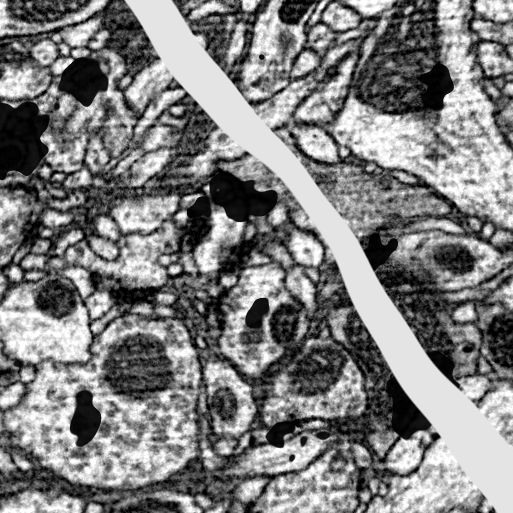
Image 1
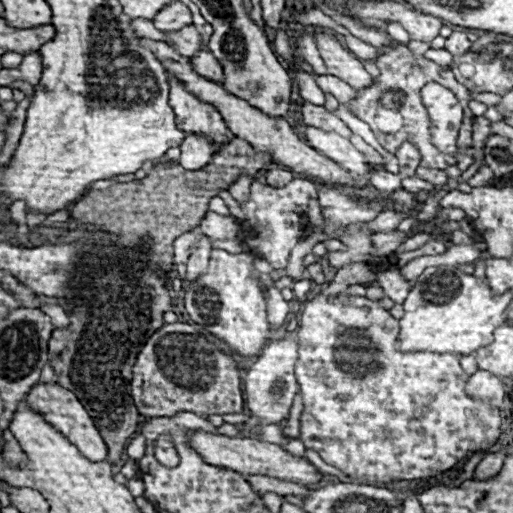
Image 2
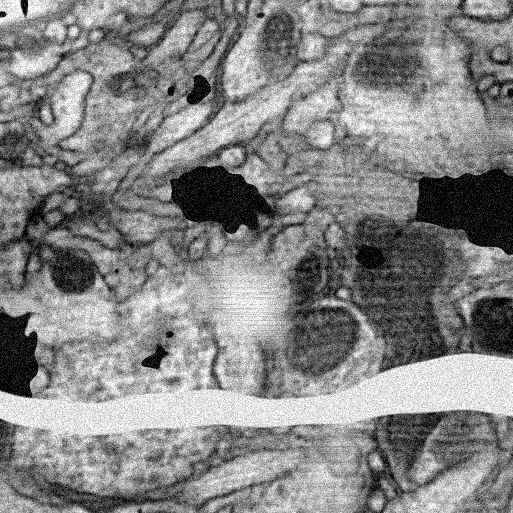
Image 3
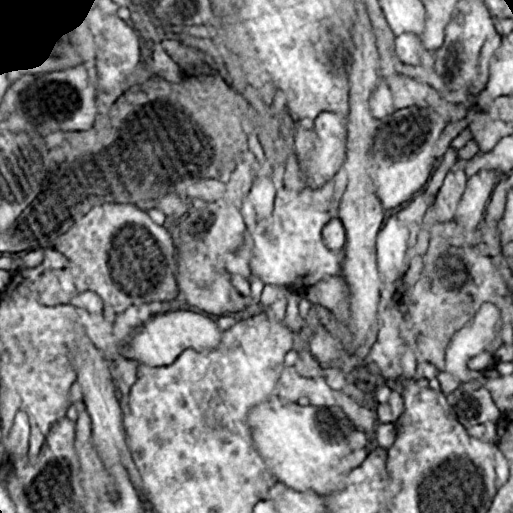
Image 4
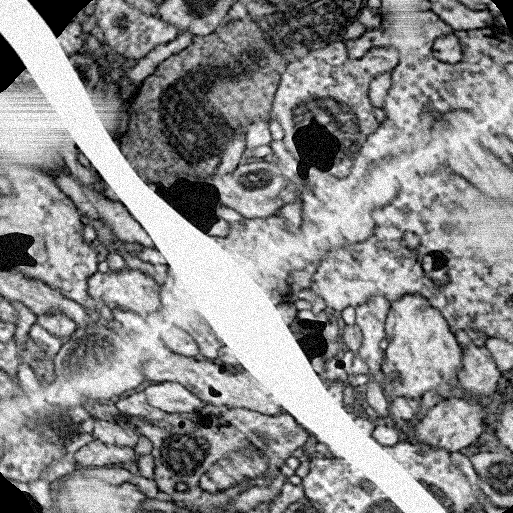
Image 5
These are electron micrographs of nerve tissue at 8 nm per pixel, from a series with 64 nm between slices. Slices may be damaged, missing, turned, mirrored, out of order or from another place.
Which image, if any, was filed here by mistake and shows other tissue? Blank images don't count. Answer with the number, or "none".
none

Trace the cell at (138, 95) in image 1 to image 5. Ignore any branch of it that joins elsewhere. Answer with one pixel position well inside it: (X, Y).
(98, 454)

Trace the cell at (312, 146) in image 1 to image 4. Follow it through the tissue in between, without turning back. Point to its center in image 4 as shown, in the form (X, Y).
(305, 140)

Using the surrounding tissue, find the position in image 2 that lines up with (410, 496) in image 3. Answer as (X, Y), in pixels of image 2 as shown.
(102, 474)

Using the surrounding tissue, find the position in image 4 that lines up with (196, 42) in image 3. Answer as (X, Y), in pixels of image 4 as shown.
(455, 198)

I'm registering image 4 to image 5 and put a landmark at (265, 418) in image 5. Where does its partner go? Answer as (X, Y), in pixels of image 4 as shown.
(382, 335)

